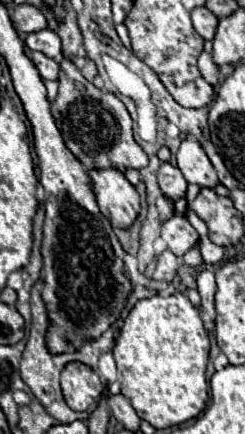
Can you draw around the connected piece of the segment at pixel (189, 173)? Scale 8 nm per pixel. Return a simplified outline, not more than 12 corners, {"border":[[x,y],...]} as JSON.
{"border":[[182,140],[176,158],[188,182],[218,184],[198,140]]}

